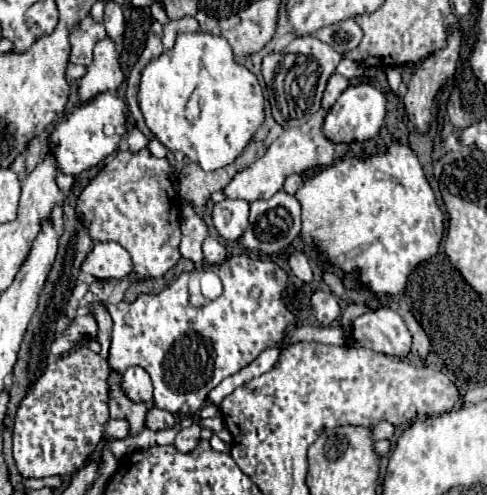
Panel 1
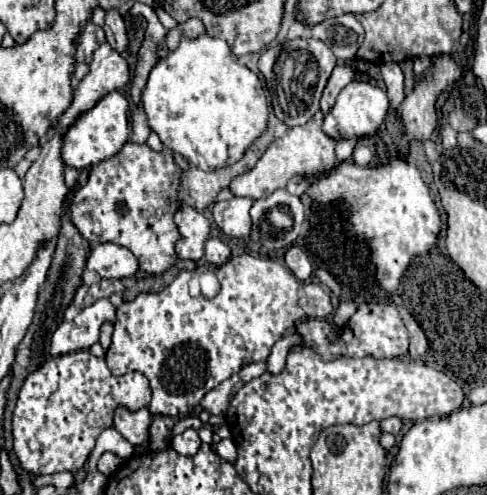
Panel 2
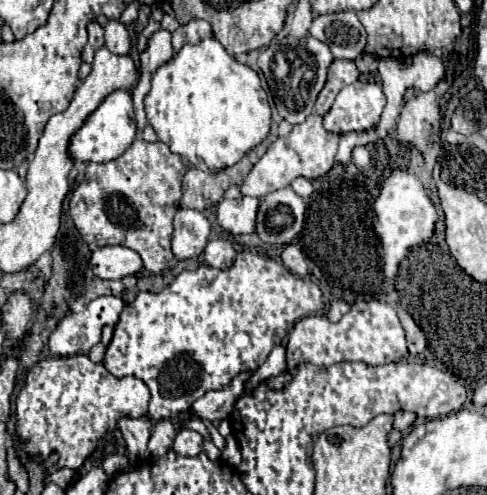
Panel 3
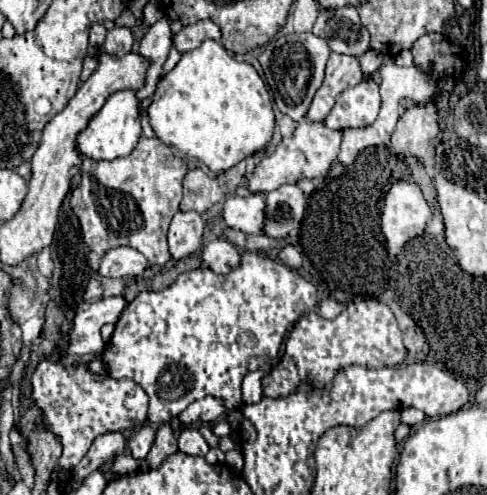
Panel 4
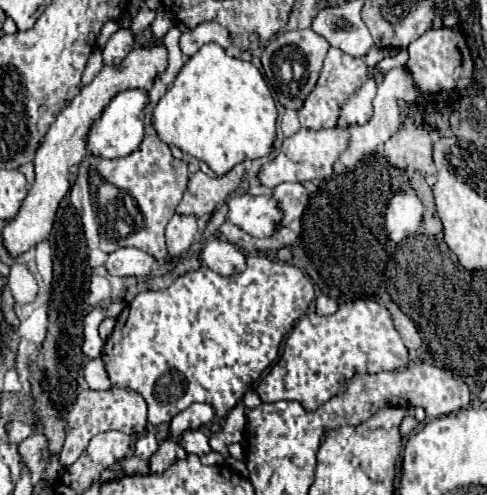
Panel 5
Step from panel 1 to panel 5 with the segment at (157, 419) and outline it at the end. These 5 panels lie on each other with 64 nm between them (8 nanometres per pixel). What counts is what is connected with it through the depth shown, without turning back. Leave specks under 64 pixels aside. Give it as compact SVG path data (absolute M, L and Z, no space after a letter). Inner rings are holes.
M162 438L158 452L150 458L150 472L152 474L162 474L176 458L184 458L186 452L184 448L178 446L176 440L172 438Z

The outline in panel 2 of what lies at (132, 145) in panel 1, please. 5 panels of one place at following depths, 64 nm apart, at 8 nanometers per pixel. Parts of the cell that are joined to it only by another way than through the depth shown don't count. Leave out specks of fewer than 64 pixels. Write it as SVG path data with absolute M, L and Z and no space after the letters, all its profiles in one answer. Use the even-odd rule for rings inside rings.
M138 106L134 112L132 112L132 138L130 142L134 144L144 144L150 136L150 128L148 128L148 122L146 122L146 114L142 110L142 106Z

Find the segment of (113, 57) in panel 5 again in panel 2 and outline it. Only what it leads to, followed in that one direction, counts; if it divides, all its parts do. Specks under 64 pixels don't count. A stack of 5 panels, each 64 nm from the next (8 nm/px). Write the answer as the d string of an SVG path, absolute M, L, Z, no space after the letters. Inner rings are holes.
M106 10L106 22L104 22L104 32L106 32L106 42L118 50L124 52L128 38L126 38L126 28L124 28L124 20L120 16L118 10Z

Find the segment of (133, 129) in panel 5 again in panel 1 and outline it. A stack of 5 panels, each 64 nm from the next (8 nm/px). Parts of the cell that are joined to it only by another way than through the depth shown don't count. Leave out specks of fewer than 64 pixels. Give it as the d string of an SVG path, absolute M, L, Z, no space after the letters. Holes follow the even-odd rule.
M102 92L92 100L78 104L72 112L68 112L48 136L50 152L56 156L56 166L62 174L78 176L84 170L90 170L106 156L114 154L120 138L126 132L126 104L122 98Z

